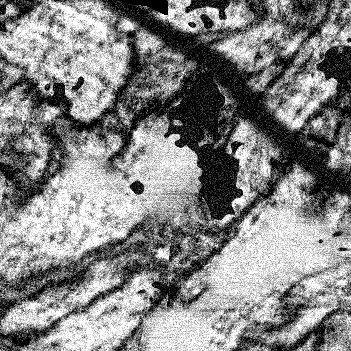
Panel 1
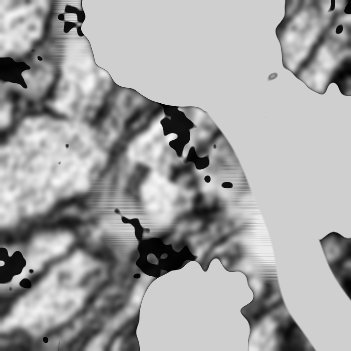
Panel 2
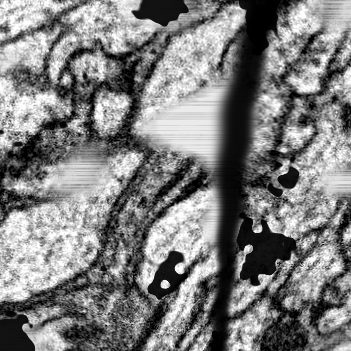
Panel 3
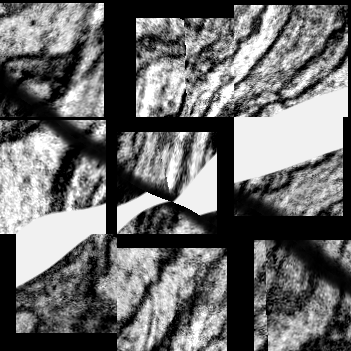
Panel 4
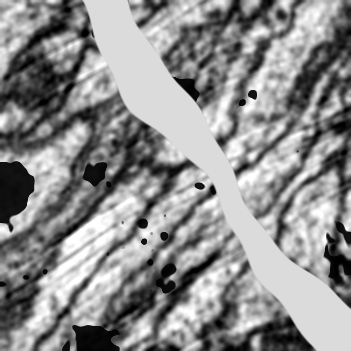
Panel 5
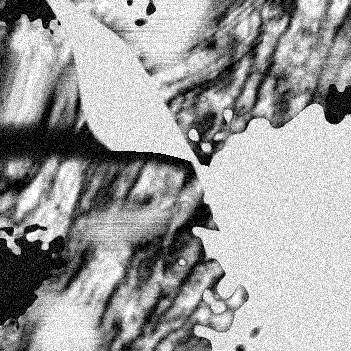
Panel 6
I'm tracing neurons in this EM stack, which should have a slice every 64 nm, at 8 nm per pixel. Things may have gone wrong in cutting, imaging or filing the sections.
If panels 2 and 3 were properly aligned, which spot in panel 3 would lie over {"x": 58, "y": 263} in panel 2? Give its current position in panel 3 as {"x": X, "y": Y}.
{"x": 61, "y": 322}

